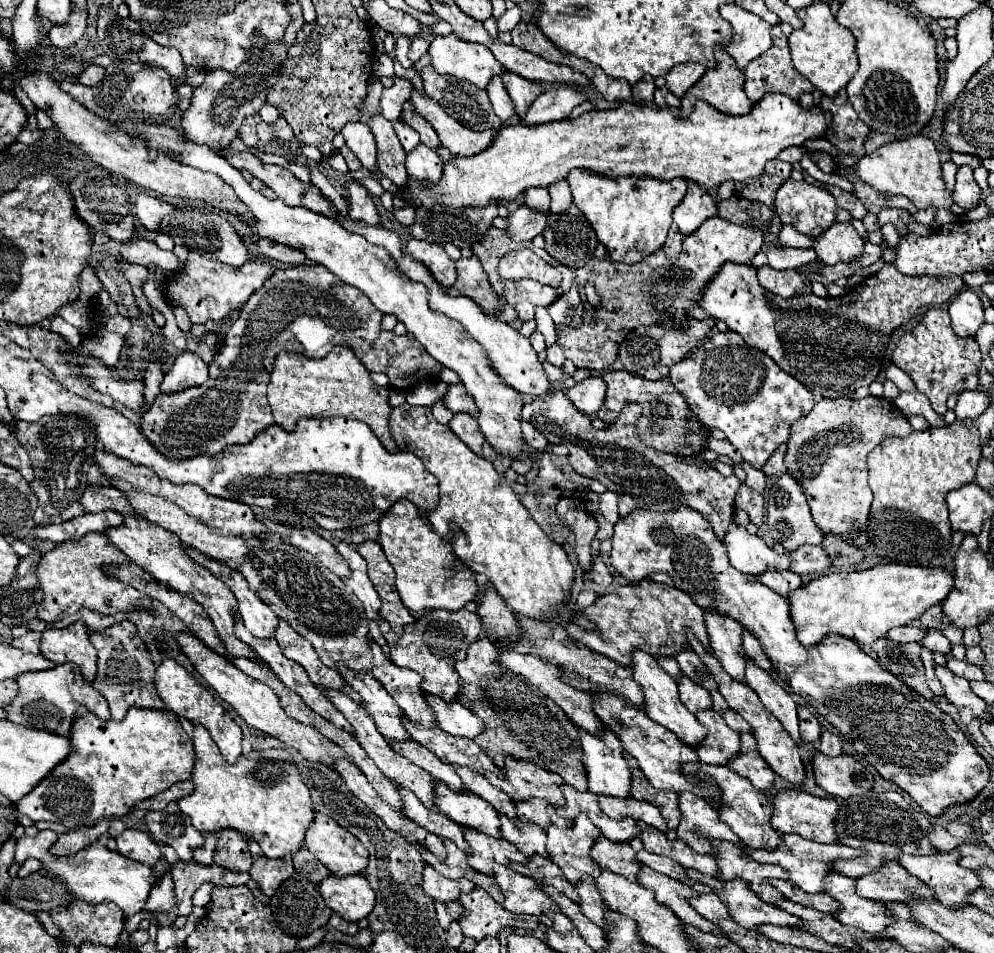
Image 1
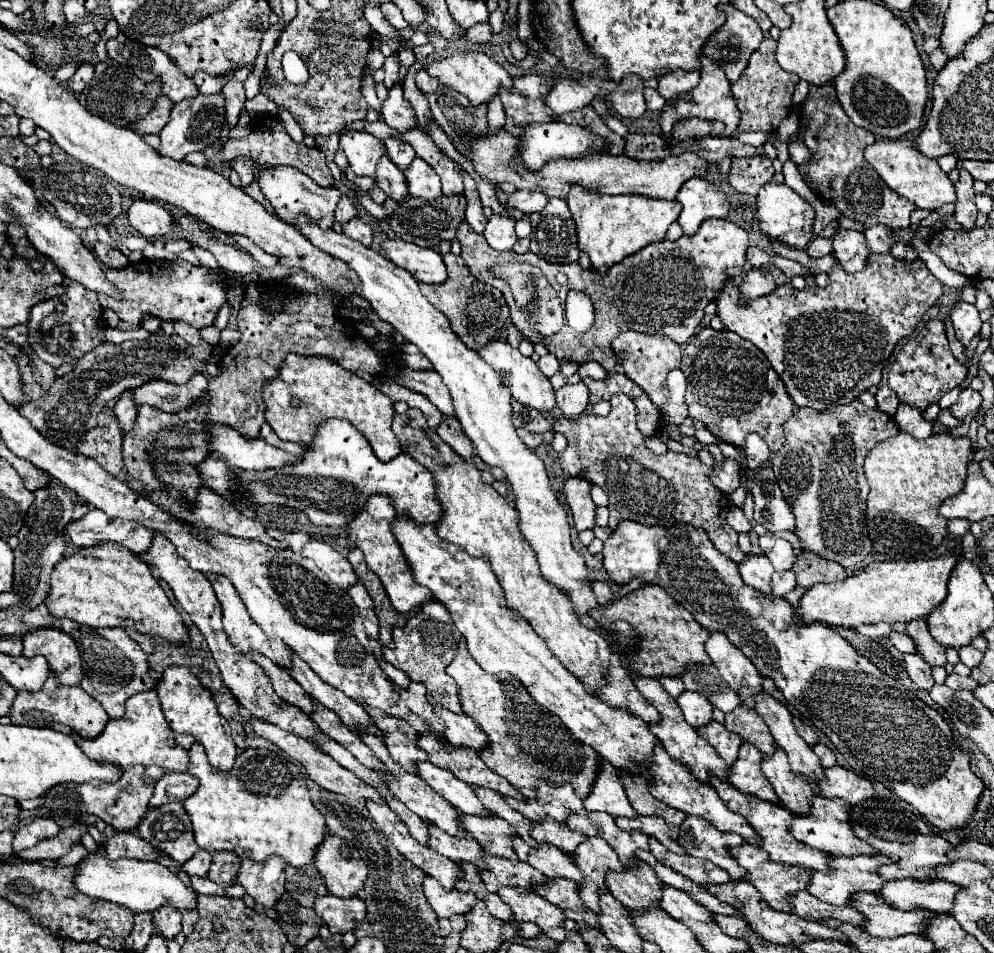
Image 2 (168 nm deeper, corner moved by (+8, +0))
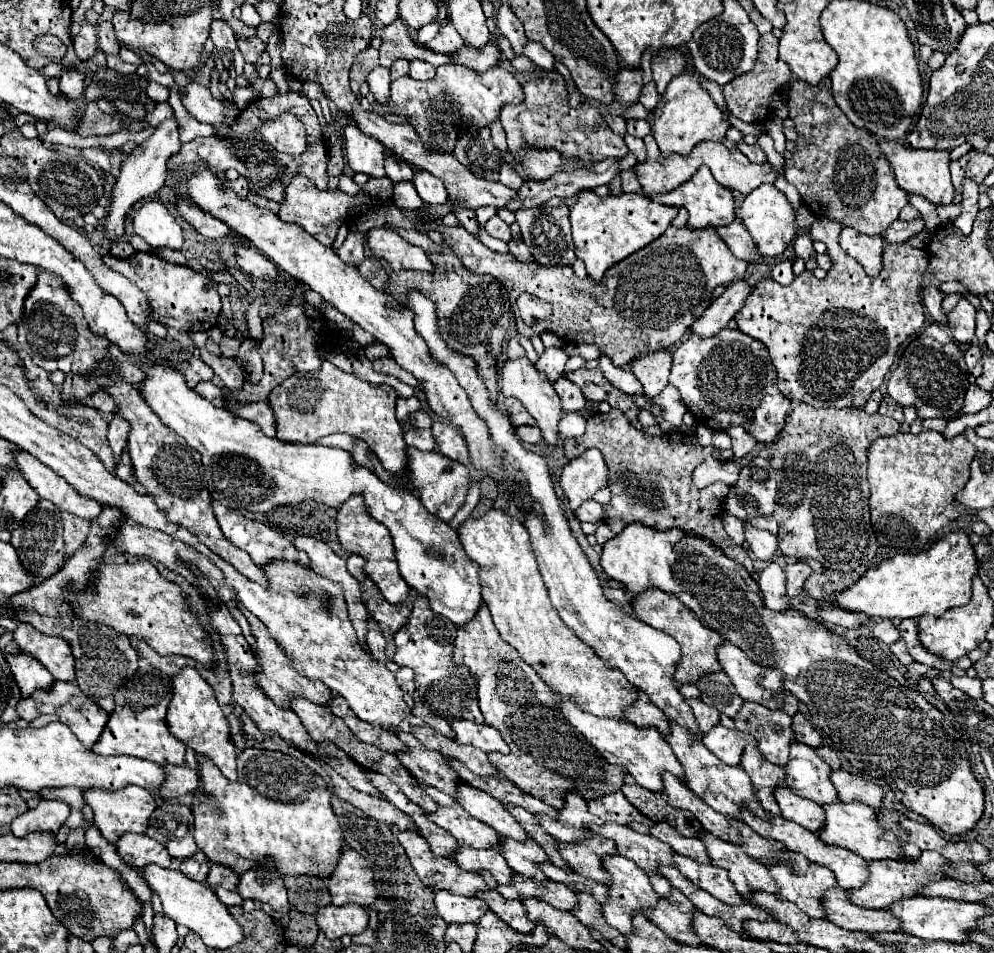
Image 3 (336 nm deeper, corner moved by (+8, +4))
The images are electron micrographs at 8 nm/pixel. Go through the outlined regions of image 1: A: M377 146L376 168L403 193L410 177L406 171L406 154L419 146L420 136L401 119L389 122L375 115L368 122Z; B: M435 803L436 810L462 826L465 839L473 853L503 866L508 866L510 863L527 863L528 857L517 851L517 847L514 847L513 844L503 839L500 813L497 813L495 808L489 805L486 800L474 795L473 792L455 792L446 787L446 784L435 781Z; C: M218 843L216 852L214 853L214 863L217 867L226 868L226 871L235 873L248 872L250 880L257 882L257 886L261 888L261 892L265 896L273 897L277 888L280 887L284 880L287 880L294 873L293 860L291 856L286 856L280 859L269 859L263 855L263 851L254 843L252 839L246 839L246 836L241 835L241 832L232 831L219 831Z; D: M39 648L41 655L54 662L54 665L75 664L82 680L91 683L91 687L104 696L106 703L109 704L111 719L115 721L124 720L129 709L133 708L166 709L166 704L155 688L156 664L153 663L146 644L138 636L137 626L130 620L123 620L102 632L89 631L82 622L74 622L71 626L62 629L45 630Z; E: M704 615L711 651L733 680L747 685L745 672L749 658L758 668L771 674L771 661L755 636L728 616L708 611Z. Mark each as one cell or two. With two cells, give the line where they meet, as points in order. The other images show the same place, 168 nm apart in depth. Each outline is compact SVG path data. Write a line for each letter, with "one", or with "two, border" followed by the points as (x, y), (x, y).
A: two, border (392, 122), (392, 128), (402, 145), (402, 149), (406, 153)
B: two, border (462, 827), (467, 826), (491, 837), (502, 839)
C: two, border (248, 839), (247, 848), (251, 856), (251, 865), (248, 871)
D: two, border (89, 631), (88, 640), (96, 652), (95, 675), (92, 682)
E: two, border (744, 630), (741, 634), (742, 645), (745, 654), (749, 657)

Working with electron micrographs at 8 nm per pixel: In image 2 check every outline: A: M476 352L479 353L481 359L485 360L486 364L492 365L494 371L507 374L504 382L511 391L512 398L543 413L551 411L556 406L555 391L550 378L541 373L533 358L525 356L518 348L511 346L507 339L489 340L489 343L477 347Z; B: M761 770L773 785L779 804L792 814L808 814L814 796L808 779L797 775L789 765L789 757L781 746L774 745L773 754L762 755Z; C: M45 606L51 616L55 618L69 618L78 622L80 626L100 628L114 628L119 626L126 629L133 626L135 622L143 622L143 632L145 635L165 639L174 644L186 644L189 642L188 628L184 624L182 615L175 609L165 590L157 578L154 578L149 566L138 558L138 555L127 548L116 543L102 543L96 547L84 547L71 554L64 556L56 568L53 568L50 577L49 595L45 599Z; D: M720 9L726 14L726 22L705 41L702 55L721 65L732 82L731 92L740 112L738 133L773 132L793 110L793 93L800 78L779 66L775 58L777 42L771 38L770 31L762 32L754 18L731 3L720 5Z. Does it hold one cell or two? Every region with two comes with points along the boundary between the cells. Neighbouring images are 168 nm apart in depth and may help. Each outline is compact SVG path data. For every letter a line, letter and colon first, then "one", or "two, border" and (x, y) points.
A: one
B: one
C: one
D: two, border (764, 33), (760, 44), (750, 54), (744, 68), (733, 83)

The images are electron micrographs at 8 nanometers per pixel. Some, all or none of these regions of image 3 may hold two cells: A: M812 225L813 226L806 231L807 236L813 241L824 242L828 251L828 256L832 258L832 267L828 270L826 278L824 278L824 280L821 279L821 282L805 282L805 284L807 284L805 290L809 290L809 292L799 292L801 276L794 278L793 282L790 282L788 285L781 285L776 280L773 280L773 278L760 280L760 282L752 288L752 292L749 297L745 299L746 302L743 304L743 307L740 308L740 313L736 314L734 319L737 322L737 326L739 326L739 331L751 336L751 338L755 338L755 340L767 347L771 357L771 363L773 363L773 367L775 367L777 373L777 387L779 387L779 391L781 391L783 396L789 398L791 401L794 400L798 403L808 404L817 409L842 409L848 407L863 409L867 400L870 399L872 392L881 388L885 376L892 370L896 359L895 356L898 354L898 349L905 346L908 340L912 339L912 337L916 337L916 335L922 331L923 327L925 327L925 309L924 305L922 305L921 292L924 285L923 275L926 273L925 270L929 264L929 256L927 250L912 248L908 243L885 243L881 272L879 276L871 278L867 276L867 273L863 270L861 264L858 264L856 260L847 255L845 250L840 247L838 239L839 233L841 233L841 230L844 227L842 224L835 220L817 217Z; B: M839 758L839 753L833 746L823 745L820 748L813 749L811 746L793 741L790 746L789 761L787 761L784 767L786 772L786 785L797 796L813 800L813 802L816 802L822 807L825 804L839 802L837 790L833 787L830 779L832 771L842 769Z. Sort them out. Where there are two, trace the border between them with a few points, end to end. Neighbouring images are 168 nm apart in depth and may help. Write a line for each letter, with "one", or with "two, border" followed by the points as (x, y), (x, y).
A: one
B: two, border (815, 749), (814, 751), (832, 770)

